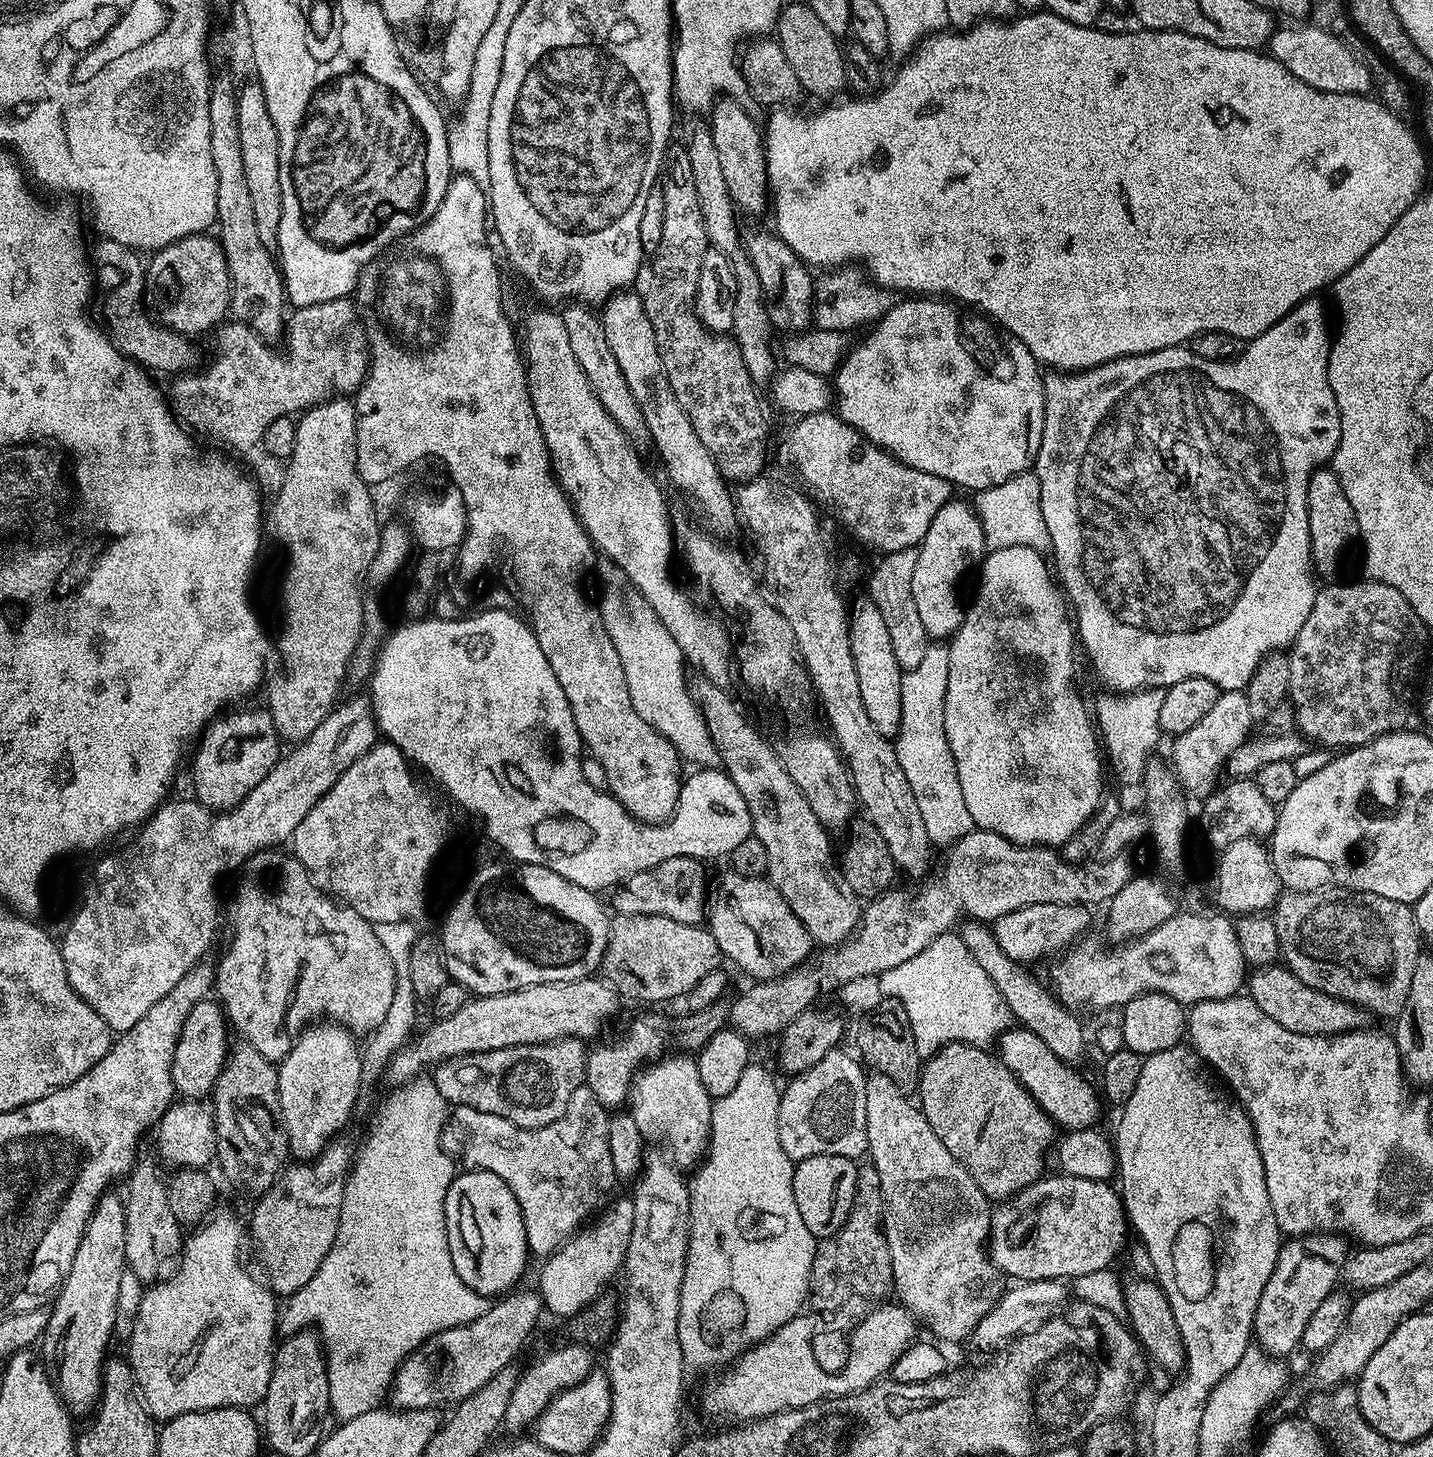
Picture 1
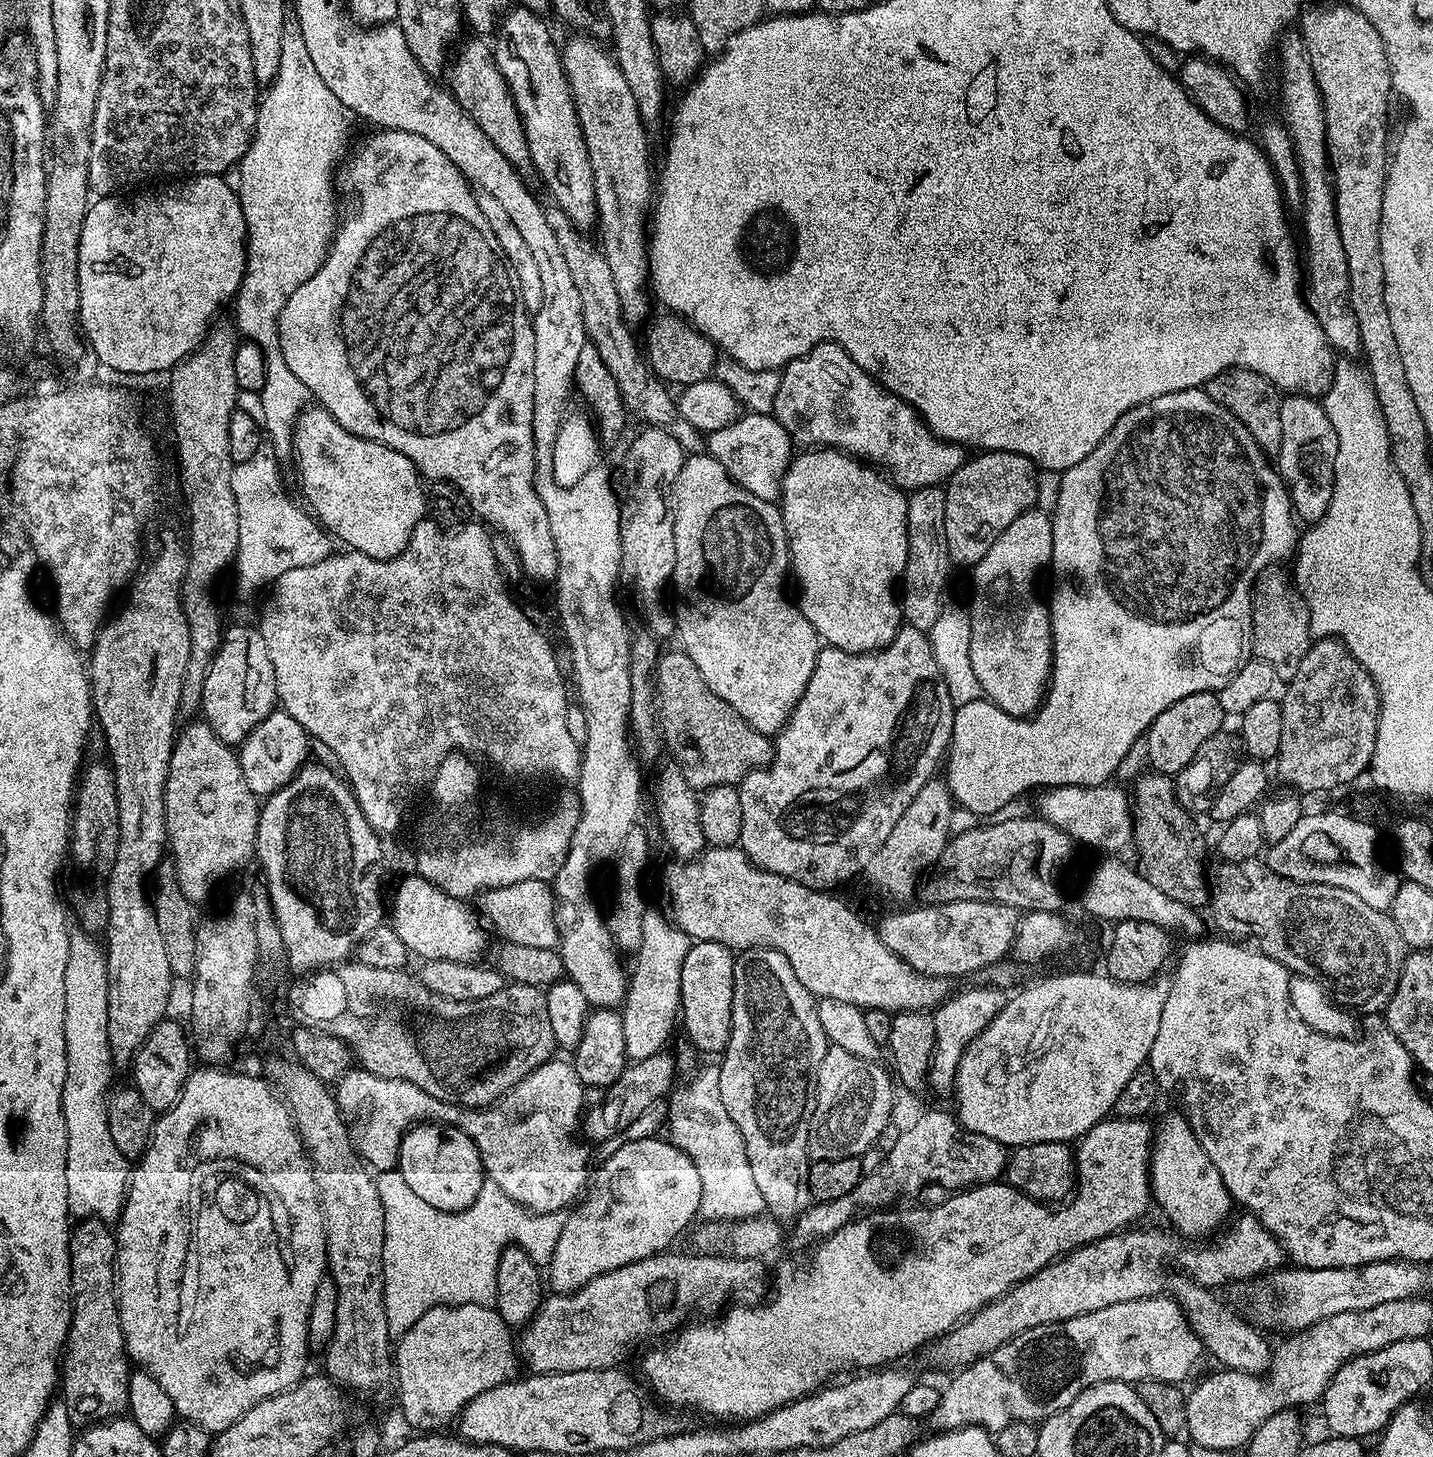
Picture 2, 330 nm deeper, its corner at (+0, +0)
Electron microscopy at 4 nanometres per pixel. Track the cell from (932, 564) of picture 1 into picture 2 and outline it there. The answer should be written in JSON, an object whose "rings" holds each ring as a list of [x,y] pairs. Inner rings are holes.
{"rings":[[[981,451],[965,459],[964,464],[953,476],[946,481],[944,493],[946,494],[946,546],[948,557],[953,565],[968,564],[975,566],[982,558],[986,558],[986,550],[994,546],[998,534],[1014,522],[1022,513],[1037,507],[1036,495],[1038,494],[1037,473],[1038,465],[1030,458],[1013,452],[986,452]]]}

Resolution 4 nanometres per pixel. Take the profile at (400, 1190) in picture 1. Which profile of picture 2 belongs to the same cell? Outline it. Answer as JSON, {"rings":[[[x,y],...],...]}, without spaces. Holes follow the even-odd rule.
{"rings":[[[398,1170],[379,1173],[375,1177],[378,1194],[382,1198],[382,1210],[386,1222],[384,1235],[384,1305],[388,1330],[393,1337],[399,1338],[426,1310],[434,1307],[433,1301],[441,1304],[487,1304],[491,1305],[496,1298],[496,1275],[498,1262],[505,1248],[515,1246],[524,1248],[537,1266],[546,1266],[554,1254],[554,1246],[558,1246],[558,1237],[562,1235],[564,1212],[529,1212],[502,1186],[485,1179],[482,1190],[478,1190],[478,1198],[466,1210],[447,1212],[430,1206],[423,1198],[418,1198],[414,1190],[410,1190],[406,1178]]]}

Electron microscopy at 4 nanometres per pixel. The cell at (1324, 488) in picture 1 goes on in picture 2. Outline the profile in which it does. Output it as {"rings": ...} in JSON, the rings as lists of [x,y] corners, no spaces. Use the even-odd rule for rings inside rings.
{"rings":[[[1288,394],[1281,399],[1280,417],[1282,418],[1282,446],[1278,453],[1278,471],[1284,485],[1288,488],[1288,497],[1292,499],[1293,513],[1305,525],[1311,526],[1330,510],[1330,498],[1334,494],[1334,458],[1338,454],[1338,434],[1326,414],[1319,399],[1299,394]]]}

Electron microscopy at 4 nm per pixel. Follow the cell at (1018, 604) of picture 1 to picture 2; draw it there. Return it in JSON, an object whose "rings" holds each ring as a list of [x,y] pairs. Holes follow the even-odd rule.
{"rings":[[[1029,510],[1002,534],[986,550],[986,558],[979,560],[971,569],[972,601],[966,607],[970,618],[970,663],[978,677],[980,691],[999,711],[1007,716],[1027,718],[1040,707],[1050,683],[1052,670],[1052,627],[1048,617],[1048,605],[1036,597],[1036,579],[1049,571],[1054,550],[1052,517],[1047,512]]]}

